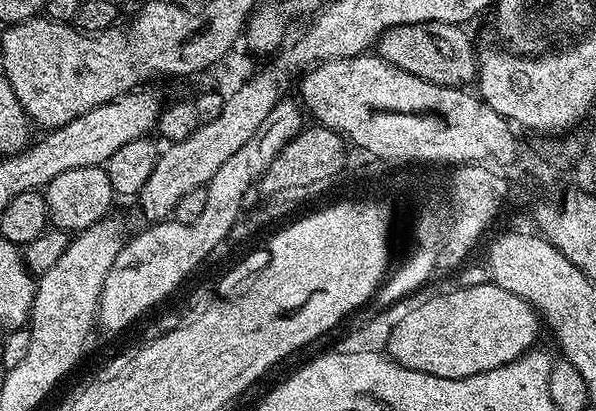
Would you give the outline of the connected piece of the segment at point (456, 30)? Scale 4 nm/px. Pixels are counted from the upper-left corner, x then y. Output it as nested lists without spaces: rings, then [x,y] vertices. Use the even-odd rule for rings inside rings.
[[[416,23],[415,25],[395,25],[388,27],[377,38],[376,54],[382,59],[419,77],[444,87],[468,88],[476,80],[479,57],[473,53],[473,43],[464,26],[456,23]]]

